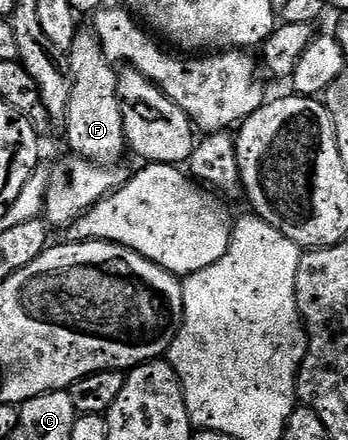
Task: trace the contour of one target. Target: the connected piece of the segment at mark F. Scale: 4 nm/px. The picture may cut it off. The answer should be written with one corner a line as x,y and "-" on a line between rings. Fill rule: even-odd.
80,29
75,35
75,40
69,52
71,61
71,92
69,93
69,109
67,116
63,118
62,130
67,130
67,143
70,150
80,159
87,159
91,163
100,165
115,165
120,162
123,151
128,150
127,138
125,137
125,125
123,114
119,104
119,77
116,68
101,49
99,38
94,30

